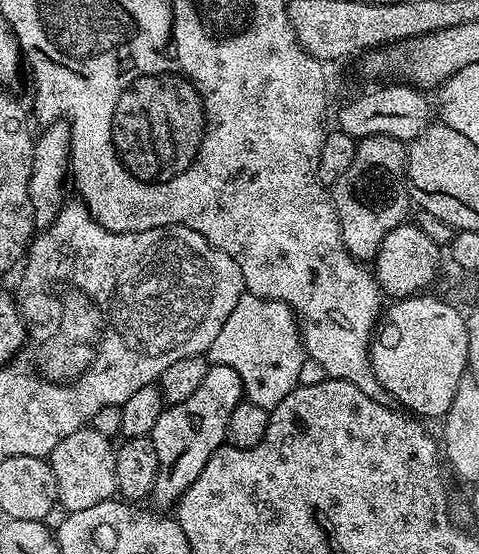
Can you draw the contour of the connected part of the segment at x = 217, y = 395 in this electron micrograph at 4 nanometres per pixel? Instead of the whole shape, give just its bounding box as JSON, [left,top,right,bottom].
[149,364,244,509]

